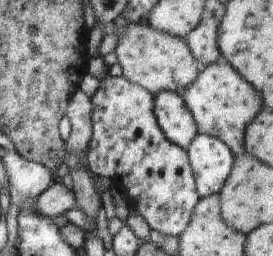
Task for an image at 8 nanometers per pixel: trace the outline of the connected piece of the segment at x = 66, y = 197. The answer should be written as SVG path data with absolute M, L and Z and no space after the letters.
M59 180L35 200L35 211L52 218L64 216L78 206L75 189L68 188Z

